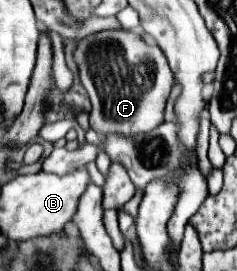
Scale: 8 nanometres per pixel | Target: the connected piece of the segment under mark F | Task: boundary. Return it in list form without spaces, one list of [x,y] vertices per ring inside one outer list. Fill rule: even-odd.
[[[108,30],[80,40],[74,58],[92,100],[90,126],[96,132],[102,136],[108,136],[108,132],[136,136],[136,132],[150,132],[164,122],[164,108],[174,86],[174,76],[158,46],[150,46],[146,38],[128,30]]]

